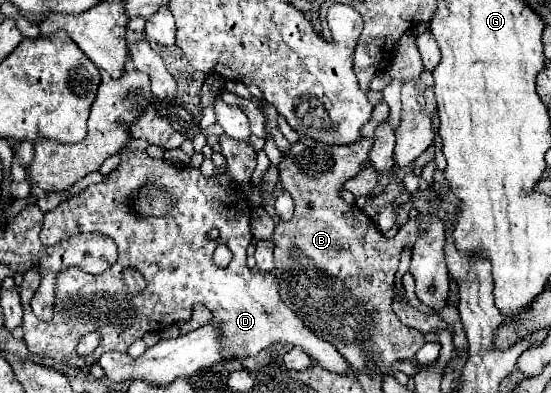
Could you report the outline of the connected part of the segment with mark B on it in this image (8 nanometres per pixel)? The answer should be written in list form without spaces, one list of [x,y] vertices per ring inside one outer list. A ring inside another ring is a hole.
[[[359,139],[353,145],[325,145],[315,143],[313,147],[299,143],[299,155],[285,153],[279,163],[279,179],[287,193],[295,201],[295,215],[287,223],[277,223],[273,231],[275,243],[275,277],[279,281],[279,295],[283,303],[319,337],[335,345],[335,349],[347,359],[353,371],[363,369],[367,359],[371,359],[381,373],[387,373],[389,365],[401,359],[413,359],[417,349],[423,347],[423,333],[405,327],[391,303],[395,273],[399,267],[399,253],[403,245],[415,241],[419,233],[419,223],[407,221],[393,239],[383,237],[377,225],[365,215],[355,217],[355,209],[341,199],[341,187],[347,177],[355,177],[359,165],[369,161],[369,147],[373,139]]]

